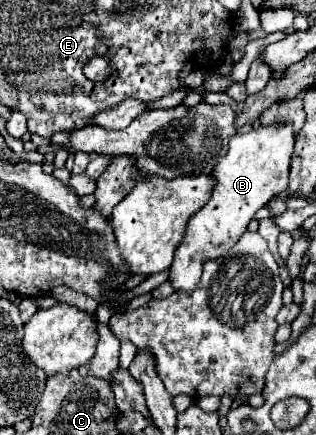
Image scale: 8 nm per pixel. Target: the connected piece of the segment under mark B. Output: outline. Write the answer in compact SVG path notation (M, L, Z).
M291 125L257 127L245 135L235 135L229 141L229 151L213 169L215 187L209 201L187 221L185 235L175 249L175 261L169 267L169 283L175 293L191 293L203 273L203 263L223 257L247 231L255 213L273 199L275 193L285 191L289 183L289 163L293 155Z

